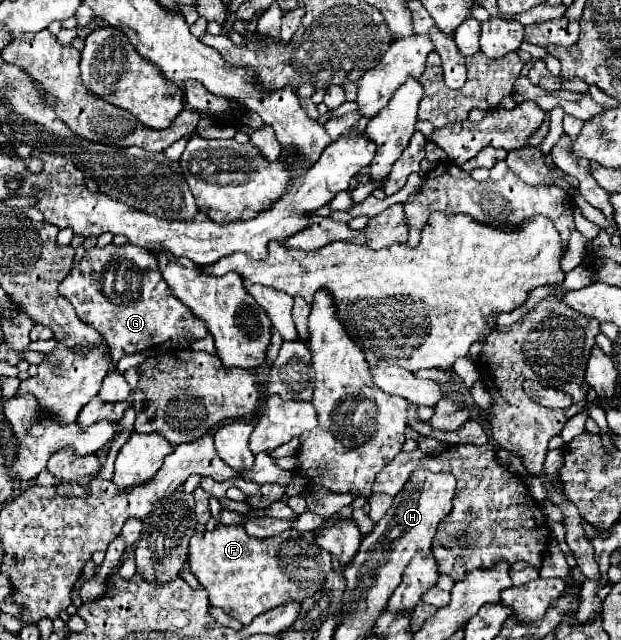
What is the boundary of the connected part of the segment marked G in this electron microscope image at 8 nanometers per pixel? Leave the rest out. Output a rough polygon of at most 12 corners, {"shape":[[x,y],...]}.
{"shape":[[84,253],[58,291],[112,359],[208,327],[156,253]]}

